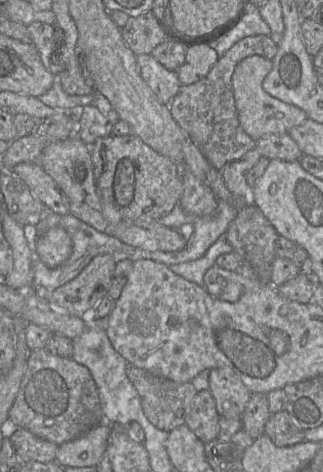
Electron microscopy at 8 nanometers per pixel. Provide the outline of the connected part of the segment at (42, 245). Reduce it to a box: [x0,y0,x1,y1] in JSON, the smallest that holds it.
[34,227,72,268]

